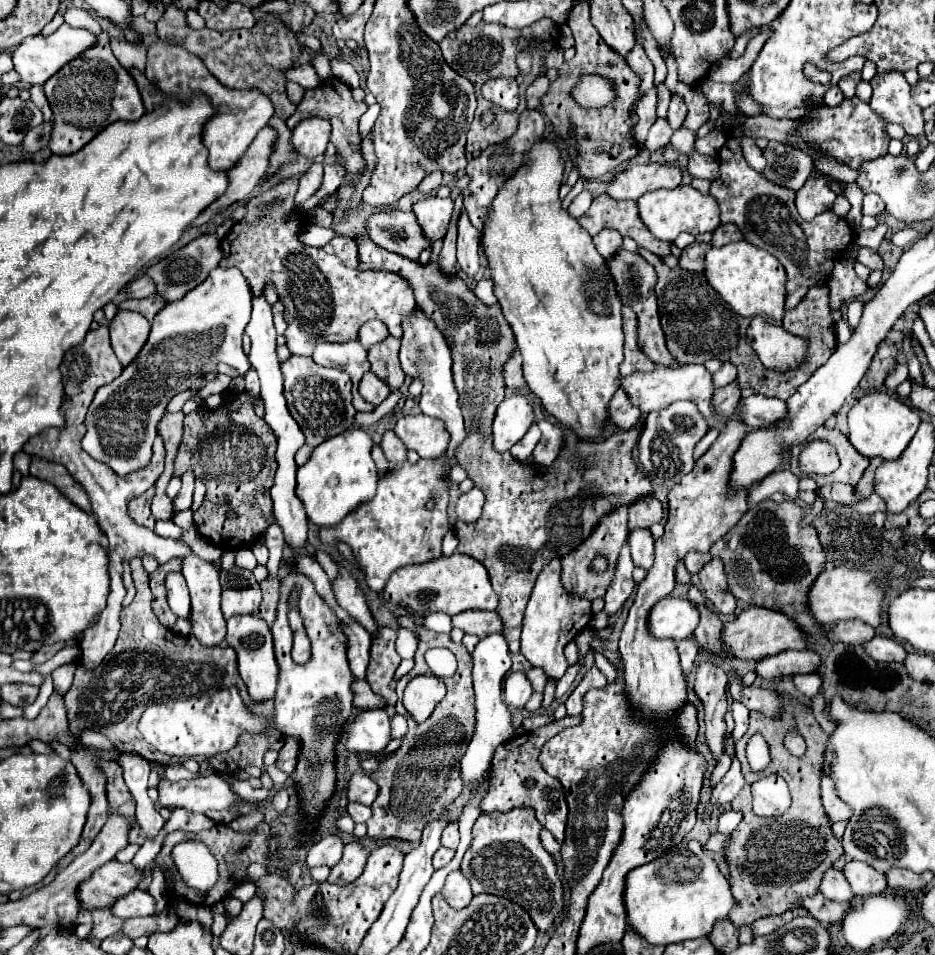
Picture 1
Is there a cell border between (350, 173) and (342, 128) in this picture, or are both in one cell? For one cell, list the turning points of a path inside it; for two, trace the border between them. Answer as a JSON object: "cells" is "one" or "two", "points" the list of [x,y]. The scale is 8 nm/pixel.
{"cells":"one","points":[[349,159]]}

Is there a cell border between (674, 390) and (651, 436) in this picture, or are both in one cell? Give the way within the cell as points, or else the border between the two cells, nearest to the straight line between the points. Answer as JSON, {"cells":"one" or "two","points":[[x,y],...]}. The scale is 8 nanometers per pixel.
{"cells":"two","points":[[645,416],[654,411],[664,410],[675,402],[689,401],[696,404],[701,416],[704,416],[705,420],[708,421],[708,427]]}

